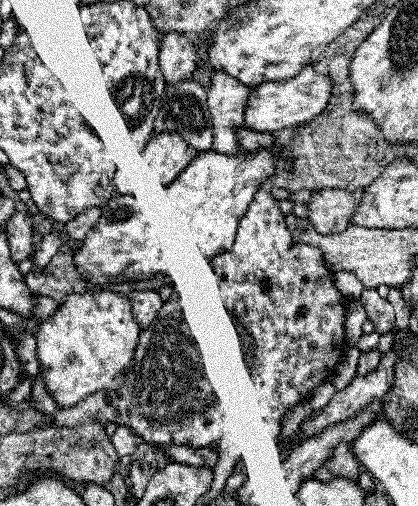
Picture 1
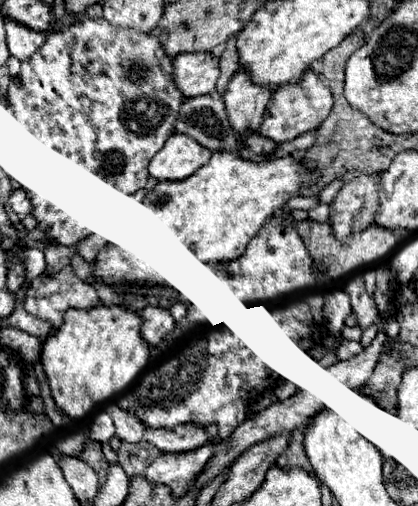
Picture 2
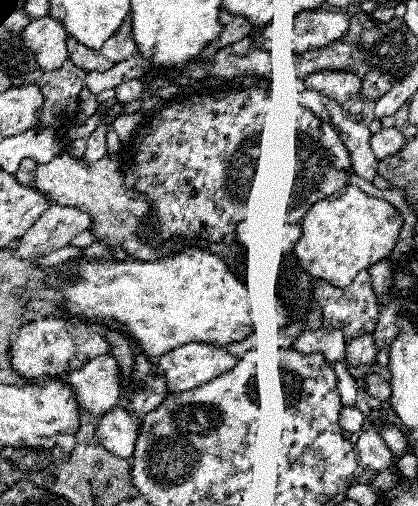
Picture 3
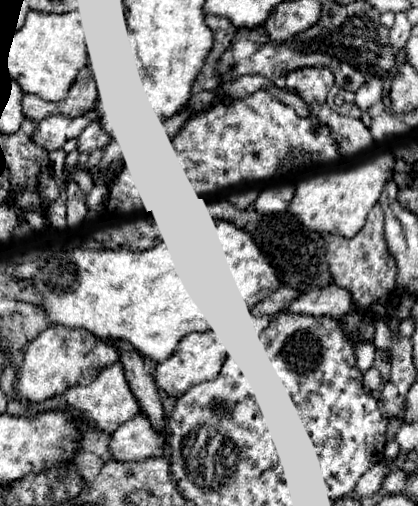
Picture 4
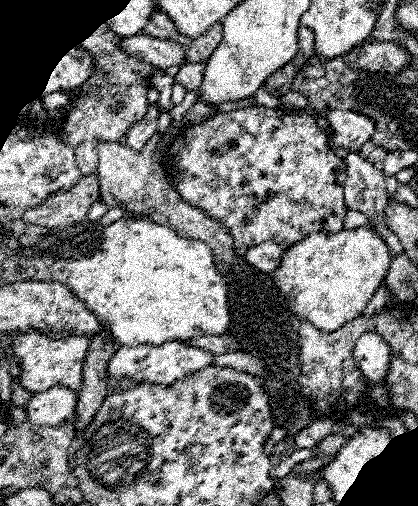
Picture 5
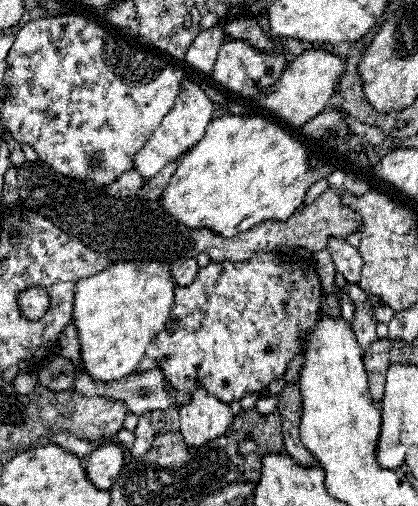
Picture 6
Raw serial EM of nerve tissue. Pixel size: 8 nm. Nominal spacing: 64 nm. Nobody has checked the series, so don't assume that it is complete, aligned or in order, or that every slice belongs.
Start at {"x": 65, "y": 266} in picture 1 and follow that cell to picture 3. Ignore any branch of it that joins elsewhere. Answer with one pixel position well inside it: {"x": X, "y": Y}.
{"x": 354, "y": 309}

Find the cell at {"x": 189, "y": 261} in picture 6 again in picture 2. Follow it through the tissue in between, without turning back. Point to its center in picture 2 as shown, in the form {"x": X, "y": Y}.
{"x": 158, "y": 321}

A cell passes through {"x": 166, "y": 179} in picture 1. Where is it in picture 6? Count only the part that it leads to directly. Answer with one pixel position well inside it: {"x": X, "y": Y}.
{"x": 186, "y": 125}

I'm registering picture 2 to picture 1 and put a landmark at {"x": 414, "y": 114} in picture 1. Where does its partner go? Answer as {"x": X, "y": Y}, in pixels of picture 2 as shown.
{"x": 409, "y": 121}

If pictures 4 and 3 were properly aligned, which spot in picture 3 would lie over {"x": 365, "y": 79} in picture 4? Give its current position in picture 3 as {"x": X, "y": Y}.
{"x": 387, "y": 94}

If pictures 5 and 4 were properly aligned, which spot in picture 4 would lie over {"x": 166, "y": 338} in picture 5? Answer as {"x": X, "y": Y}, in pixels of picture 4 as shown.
{"x": 188, "y": 337}

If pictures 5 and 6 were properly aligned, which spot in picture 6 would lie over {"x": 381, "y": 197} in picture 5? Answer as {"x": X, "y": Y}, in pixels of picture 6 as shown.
{"x": 133, "y": 409}

